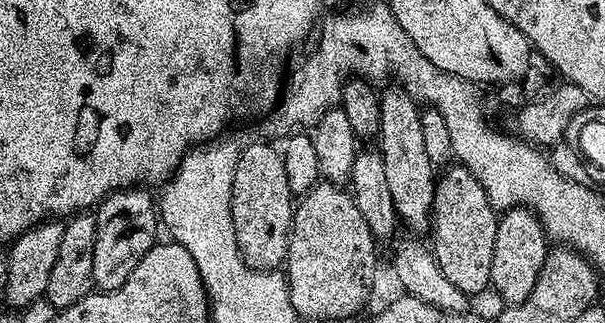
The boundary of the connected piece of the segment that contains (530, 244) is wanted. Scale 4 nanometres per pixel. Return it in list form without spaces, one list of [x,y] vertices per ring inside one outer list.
[[[515,207],[500,213],[495,234],[495,258],[491,258],[492,291],[502,296],[505,304],[523,302],[535,290],[535,282],[539,282],[539,274],[545,265],[547,255],[547,237],[541,220],[530,208]]]

